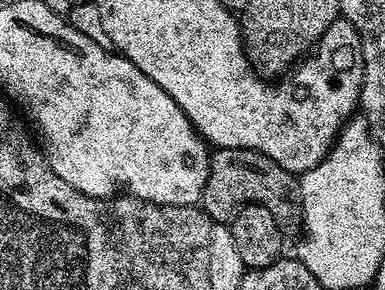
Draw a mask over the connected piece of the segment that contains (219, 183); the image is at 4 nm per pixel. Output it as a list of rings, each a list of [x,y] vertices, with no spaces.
[[[220,148],[210,157],[210,173],[206,179],[206,185],[202,191],[200,207],[203,212],[210,215],[211,220],[229,225],[234,219],[235,212],[243,205],[259,204],[268,210],[272,210],[272,218],[276,218],[279,224],[289,226],[289,224],[299,223],[302,220],[302,206],[300,203],[300,184],[295,173],[284,170],[272,158],[268,158],[262,152],[257,152],[255,148]]]

